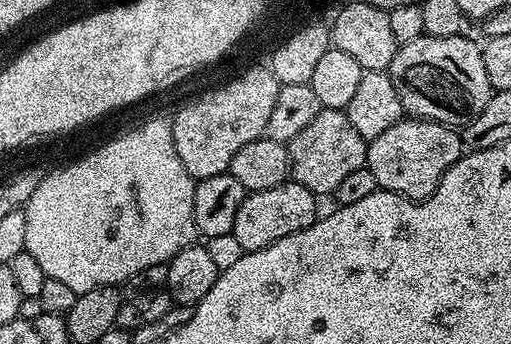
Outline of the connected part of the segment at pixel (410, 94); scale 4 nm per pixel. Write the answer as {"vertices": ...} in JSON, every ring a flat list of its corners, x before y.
{"vertices":[[463,34,424,36,400,45,391,61,389,73,393,88,397,88,397,96,401,96,401,104,408,115,428,122,440,122,452,128,462,128,475,119,481,108,485,108,485,104,489,104,493,91,489,84,489,75,485,72,483,47,478,41,475,43,467,37]]}

